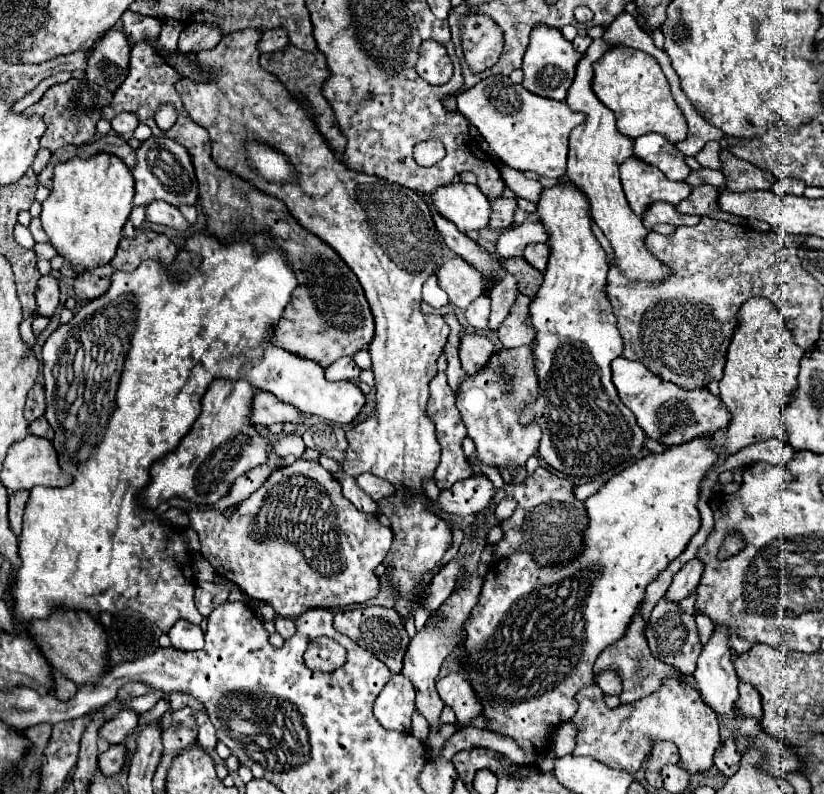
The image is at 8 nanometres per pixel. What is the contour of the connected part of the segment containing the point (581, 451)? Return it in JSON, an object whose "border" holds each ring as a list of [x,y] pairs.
{"border":[[[567,178],[559,180],[553,188],[543,188],[539,194],[537,214],[549,234],[549,264],[545,270],[545,280],[529,306],[529,322],[535,328],[535,364],[539,374],[539,398],[535,404],[527,406],[521,414],[521,422],[529,424],[537,420],[543,428],[543,438],[539,444],[541,458],[555,470],[569,476],[597,478],[617,464],[633,460],[643,448],[645,432],[639,428],[633,412],[619,400],[617,390],[611,382],[611,360],[621,356],[623,340],[615,326],[615,316],[603,294],[607,282],[609,262],[591,230],[591,206],[585,194]]]}

